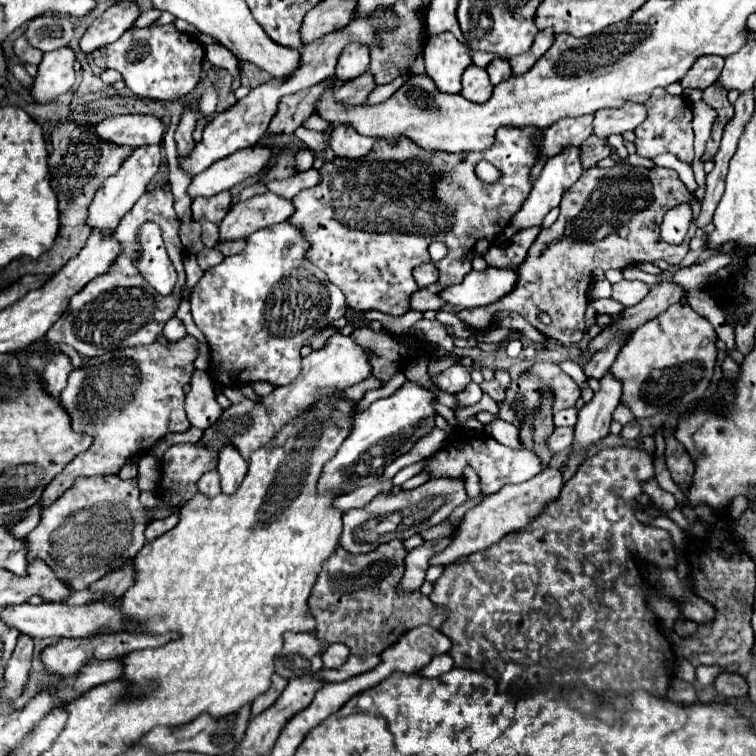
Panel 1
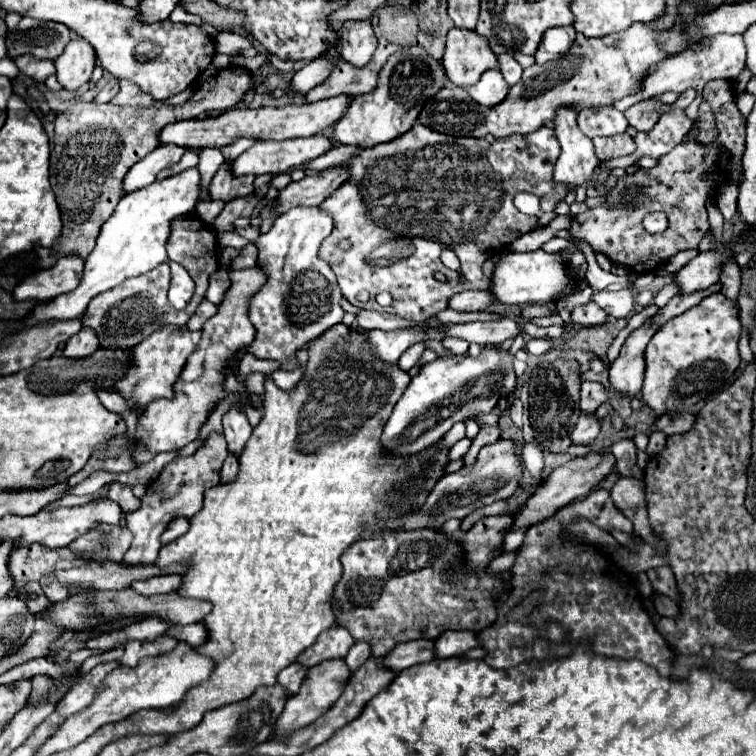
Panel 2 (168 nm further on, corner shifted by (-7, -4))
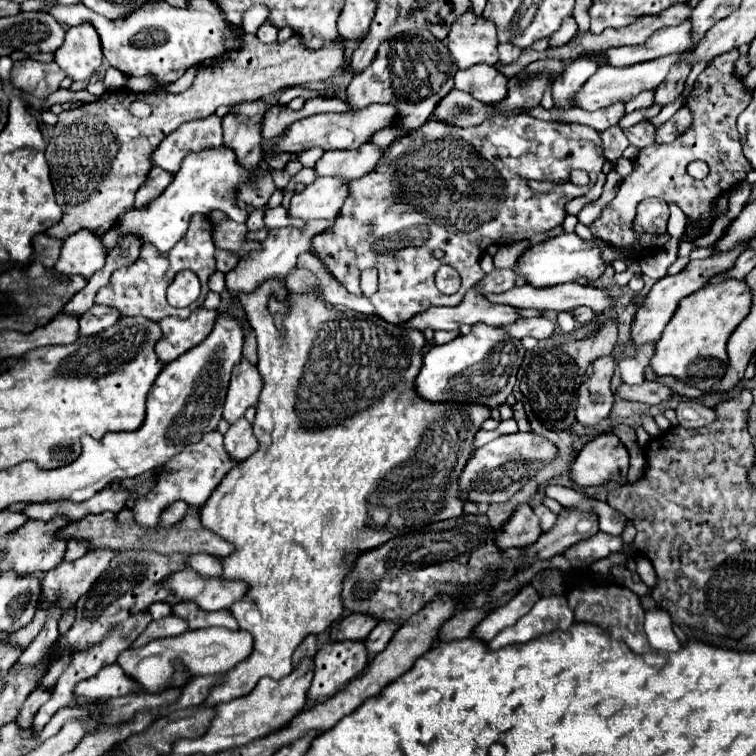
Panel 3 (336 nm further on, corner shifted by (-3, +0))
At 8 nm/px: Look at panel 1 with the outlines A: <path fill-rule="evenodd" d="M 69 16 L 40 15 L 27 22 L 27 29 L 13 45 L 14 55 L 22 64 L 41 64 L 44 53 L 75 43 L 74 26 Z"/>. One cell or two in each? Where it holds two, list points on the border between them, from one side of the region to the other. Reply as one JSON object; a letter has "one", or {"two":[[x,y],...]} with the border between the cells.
{"A":{"two":[[23,36],[34,48],[38,48],[43,53]]}}

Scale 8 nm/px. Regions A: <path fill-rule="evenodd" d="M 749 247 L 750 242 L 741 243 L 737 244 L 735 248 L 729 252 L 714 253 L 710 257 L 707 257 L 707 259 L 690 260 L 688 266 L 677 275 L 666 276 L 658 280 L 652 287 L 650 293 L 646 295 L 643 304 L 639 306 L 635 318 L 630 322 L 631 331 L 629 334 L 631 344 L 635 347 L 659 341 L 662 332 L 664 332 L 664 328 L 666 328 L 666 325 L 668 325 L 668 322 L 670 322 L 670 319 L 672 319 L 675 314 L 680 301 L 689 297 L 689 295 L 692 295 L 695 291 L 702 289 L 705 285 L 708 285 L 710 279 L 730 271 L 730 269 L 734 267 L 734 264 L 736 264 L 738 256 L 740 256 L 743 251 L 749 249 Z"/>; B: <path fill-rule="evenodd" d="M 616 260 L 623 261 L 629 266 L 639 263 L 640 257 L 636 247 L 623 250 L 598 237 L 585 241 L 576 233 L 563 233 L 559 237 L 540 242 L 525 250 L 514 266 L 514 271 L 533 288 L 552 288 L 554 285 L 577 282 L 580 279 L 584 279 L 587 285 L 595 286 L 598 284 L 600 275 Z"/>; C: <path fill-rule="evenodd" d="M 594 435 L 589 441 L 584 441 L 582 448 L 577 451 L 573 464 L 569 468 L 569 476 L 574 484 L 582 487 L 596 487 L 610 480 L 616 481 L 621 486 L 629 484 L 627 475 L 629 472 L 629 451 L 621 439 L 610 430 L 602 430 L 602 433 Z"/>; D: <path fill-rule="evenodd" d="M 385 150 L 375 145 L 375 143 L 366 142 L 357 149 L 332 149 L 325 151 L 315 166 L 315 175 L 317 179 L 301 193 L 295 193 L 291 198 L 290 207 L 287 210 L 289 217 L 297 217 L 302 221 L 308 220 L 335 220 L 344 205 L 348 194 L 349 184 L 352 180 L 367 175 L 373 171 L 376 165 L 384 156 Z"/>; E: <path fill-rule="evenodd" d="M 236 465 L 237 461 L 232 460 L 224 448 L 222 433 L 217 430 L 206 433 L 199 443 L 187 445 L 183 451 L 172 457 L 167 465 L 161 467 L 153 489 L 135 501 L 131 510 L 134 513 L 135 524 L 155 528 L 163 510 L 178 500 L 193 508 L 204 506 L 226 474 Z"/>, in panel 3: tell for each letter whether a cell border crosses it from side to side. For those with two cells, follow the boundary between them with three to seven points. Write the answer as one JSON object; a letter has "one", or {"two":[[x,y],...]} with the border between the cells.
{"A":"one","B":"one","C":"one","D":{"two":[[317,177],[335,175],[340,176],[349,183]]},"E":"one"}

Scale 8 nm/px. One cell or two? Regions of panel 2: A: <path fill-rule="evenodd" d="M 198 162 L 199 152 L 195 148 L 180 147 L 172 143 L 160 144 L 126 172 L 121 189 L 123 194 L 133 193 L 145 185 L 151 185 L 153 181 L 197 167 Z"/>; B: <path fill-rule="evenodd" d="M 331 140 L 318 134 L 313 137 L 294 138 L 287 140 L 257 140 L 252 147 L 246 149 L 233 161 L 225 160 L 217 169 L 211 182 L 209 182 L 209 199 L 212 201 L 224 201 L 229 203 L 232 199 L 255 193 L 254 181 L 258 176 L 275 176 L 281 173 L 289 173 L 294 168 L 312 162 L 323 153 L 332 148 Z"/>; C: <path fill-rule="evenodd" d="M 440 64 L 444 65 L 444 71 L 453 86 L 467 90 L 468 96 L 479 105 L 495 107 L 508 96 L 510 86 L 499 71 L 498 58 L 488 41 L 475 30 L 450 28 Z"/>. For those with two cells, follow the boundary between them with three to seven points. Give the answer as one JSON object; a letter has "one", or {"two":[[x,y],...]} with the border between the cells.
{"A":{"two":[[187,148],[176,162],[164,168],[156,176],[157,179]]},"B":{"two":[[230,161],[230,170],[236,176],[249,173],[254,178]]},"C":{"two":[[498,68],[489,68],[477,81],[466,89]]}}

